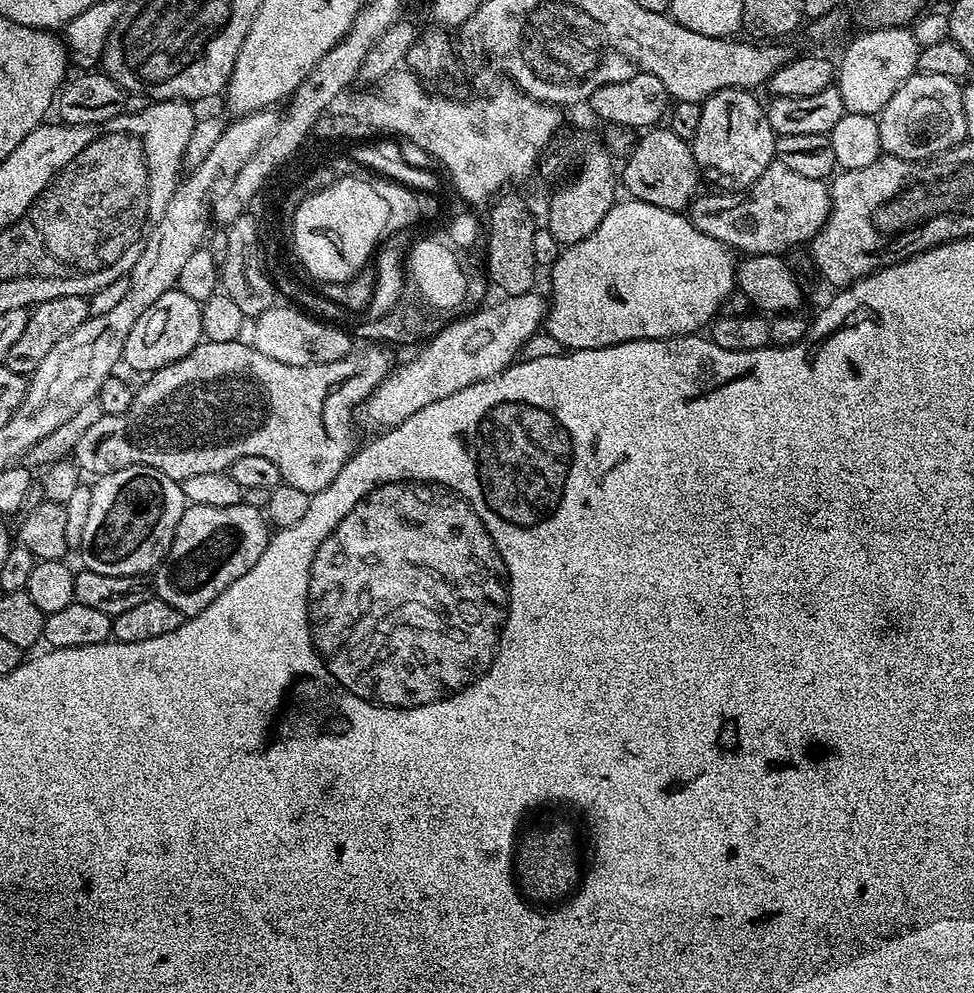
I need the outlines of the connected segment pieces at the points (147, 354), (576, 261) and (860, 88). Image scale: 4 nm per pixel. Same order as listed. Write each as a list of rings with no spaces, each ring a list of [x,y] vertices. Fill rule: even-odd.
[[[175,290],[162,294],[162,298],[158,298],[158,302],[154,302],[154,306],[150,306],[150,310],[146,310],[138,322],[134,322],[134,330],[130,330],[126,338],[123,363],[128,363],[136,372],[151,374],[186,358],[186,354],[201,343],[204,335],[201,305],[201,301],[186,298],[186,294]]]
[[[631,198],[621,199],[612,207],[606,214],[606,218],[602,218],[602,226],[598,226],[598,230],[594,230],[594,234],[590,234],[590,238],[582,238],[582,242],[577,244],[569,244],[561,251],[560,256],[557,258],[555,264],[550,269],[550,275],[552,275],[552,300],[550,296],[550,303],[546,308],[546,331],[554,338],[558,338],[558,342],[562,342],[562,346],[565,350],[575,350],[577,348],[605,348],[606,346],[614,346],[615,344],[621,344],[622,342],[630,342],[631,340],[669,340],[671,336],[690,336],[701,331],[703,326],[711,325],[712,321],[717,319],[722,302],[733,292],[736,288],[736,266],[738,263],[738,256],[733,249],[726,247],[722,242],[718,242],[718,238],[710,238],[710,234],[704,234],[702,230],[698,230],[692,225],[691,219],[687,215],[679,212],[671,212],[670,210],[662,210],[658,206],[650,206],[646,202],[641,200],[634,200]]]
[[[872,26],[869,29],[869,32],[864,32],[849,42],[840,64],[838,60],[838,71],[834,76],[834,84],[842,94],[845,112],[876,116],[884,109],[886,102],[890,102],[890,98],[894,98],[899,88],[917,71],[916,63],[919,60],[921,46],[914,38],[911,27],[908,26],[898,28]]]

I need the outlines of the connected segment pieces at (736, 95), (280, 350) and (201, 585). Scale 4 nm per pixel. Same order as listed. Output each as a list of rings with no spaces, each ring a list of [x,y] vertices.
[[[747,88],[718,90],[700,104],[702,118],[698,134],[690,141],[701,177],[713,184],[713,189],[742,192],[749,188],[776,160],[776,131],[770,126],[765,105],[760,104],[755,91]]]
[[[291,307],[271,308],[251,321],[250,343],[262,354],[266,354],[266,358],[274,358],[274,362],[282,362],[286,366],[310,366],[322,362],[338,362],[338,358],[347,356],[353,351],[354,344],[351,338],[338,328],[340,326],[325,322],[299,307]]]
[[[188,504],[184,509],[182,518],[178,522],[178,530],[174,530],[172,545],[165,556],[160,567],[155,569],[154,592],[160,599],[170,602],[178,611],[184,613],[185,617],[197,616],[226,586],[238,582],[258,558],[262,558],[262,550],[266,550],[270,539],[270,525],[265,513],[259,508],[251,508],[248,504],[238,506],[198,506]]]

